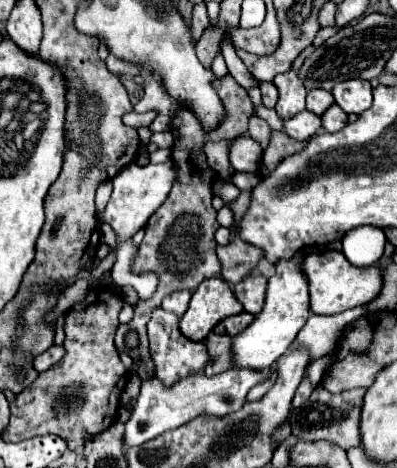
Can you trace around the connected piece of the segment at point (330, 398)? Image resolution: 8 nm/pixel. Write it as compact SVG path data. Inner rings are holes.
M316 387L306 405L292 409L288 415L288 423L292 427L292 435L298 441L330 441L332 445L342 447L344 451L352 447L362 447L360 443L360 411L362 411L362 399L364 389L352 389L344 393L328 393L322 387Z

